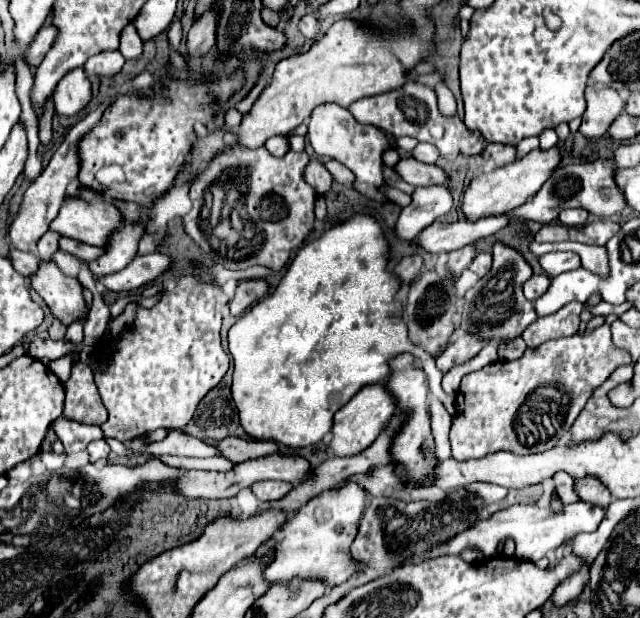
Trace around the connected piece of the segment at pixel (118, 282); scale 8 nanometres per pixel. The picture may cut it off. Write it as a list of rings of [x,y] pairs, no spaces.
[[[153,252],[153,254],[137,256],[127,268],[99,278],[99,282],[103,282],[107,286],[107,290],[113,290],[113,292],[135,292],[135,290],[145,288],[147,284],[155,282],[159,276],[163,276],[171,268],[173,268],[171,256]]]

